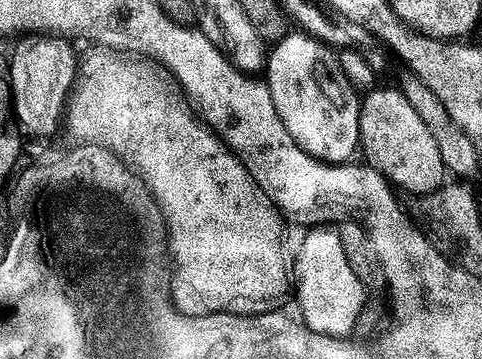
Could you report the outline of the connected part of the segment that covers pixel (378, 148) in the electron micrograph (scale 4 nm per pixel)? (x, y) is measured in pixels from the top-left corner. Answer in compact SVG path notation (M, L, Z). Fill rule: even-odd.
M371 88L360 101L362 110L358 143L361 156L366 156L363 157L365 164L369 165L373 172L383 173L387 182L403 194L406 192L421 195L440 188L448 172L428 127L424 127L420 115L416 115L415 109L412 108L412 103L404 99L401 88L378 88Z

